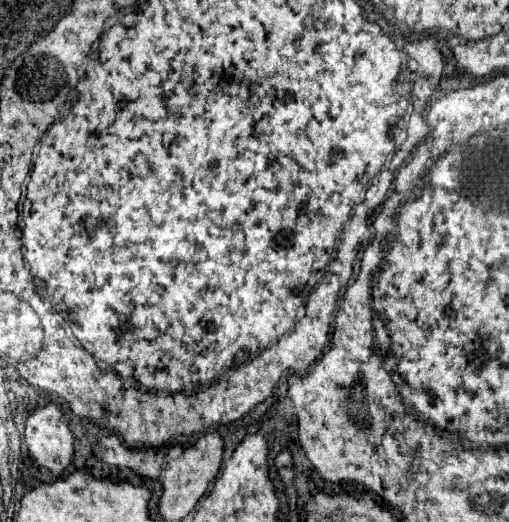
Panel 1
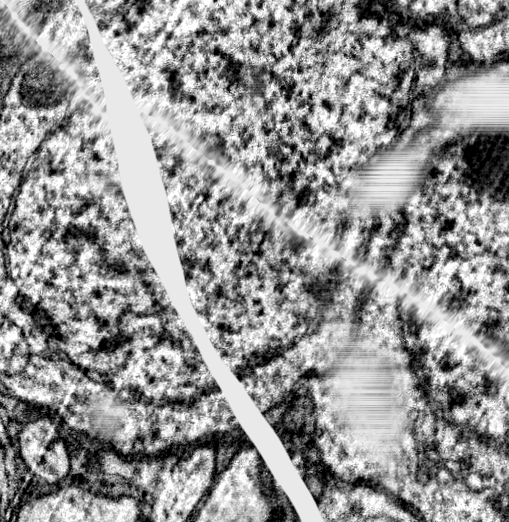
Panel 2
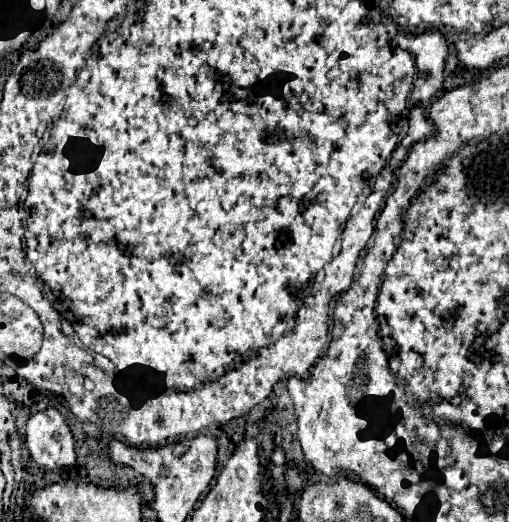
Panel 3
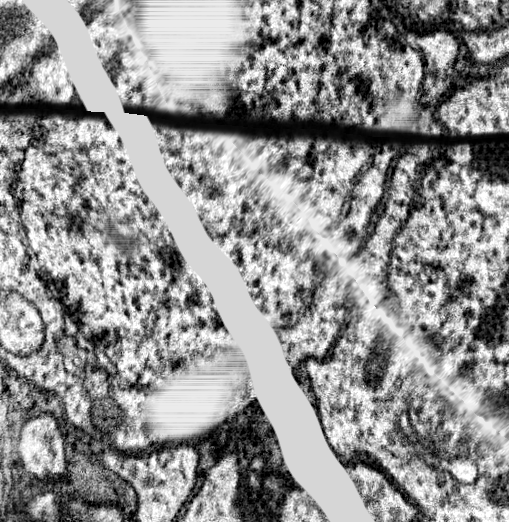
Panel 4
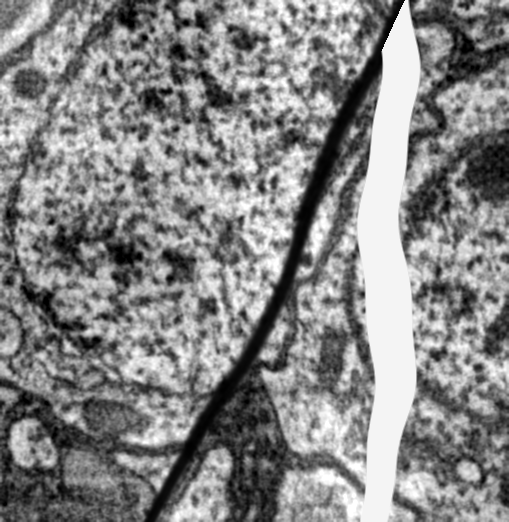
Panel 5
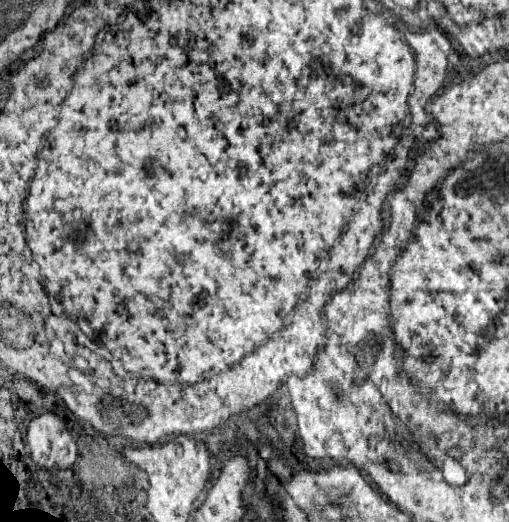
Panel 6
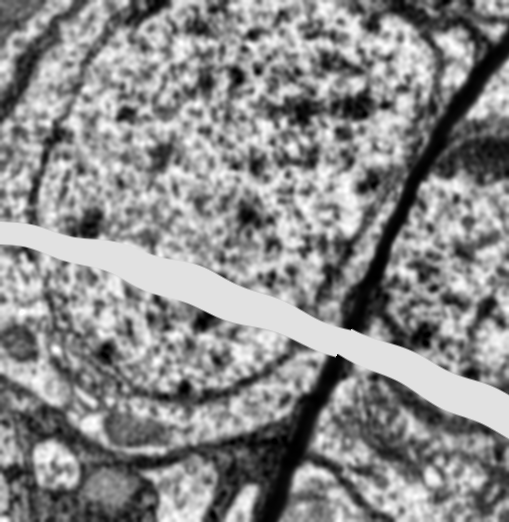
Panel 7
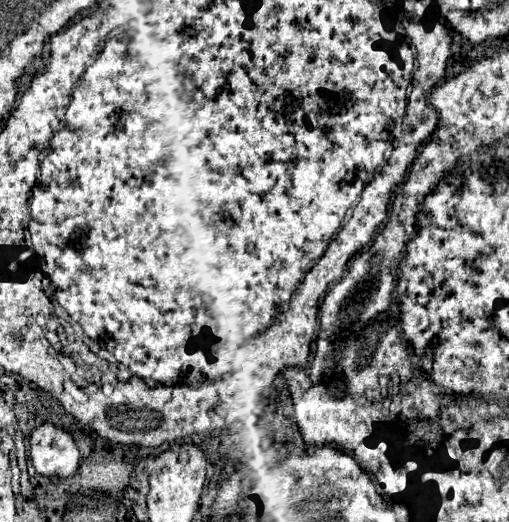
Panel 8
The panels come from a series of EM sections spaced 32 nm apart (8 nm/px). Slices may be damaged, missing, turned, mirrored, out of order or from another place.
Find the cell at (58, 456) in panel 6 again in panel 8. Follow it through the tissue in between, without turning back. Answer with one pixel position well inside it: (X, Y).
(54, 454)

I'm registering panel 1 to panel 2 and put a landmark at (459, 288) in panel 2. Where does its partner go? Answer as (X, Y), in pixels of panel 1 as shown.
(450, 301)

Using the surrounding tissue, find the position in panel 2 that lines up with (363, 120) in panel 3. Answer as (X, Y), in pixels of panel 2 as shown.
(363, 111)

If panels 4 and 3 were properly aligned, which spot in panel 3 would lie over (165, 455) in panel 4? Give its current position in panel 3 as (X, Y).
(180, 447)

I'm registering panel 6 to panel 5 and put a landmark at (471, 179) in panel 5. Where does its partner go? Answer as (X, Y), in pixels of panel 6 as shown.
(465, 186)

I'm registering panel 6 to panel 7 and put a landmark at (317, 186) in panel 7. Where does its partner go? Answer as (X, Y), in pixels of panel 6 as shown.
(301, 193)

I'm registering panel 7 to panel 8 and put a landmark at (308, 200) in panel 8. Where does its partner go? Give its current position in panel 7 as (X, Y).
(327, 200)

